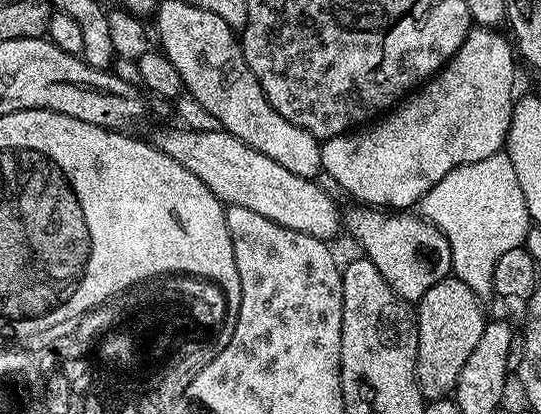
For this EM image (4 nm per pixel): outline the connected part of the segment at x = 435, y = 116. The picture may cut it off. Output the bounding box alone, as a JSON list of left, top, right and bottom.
[321,26,515,212]

